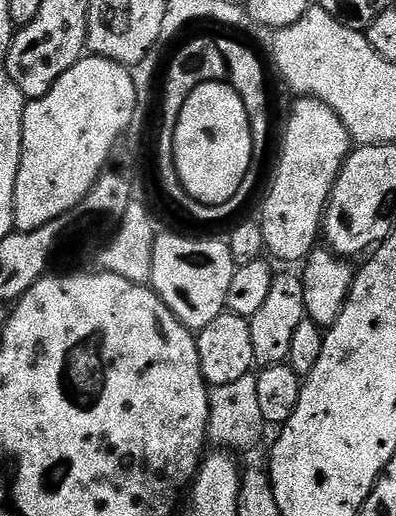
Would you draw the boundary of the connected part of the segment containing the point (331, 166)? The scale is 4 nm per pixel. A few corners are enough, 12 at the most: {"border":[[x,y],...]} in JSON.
{"border":[[299,97],[261,201],[265,250],[315,252],[353,142]]}

